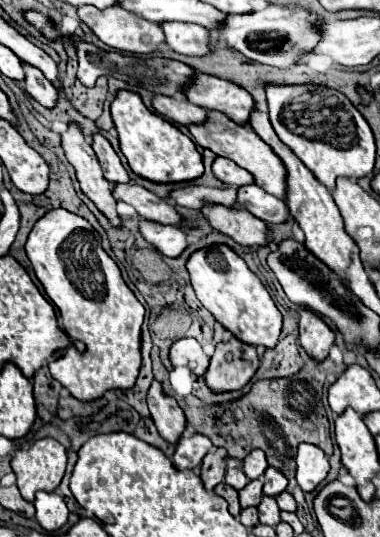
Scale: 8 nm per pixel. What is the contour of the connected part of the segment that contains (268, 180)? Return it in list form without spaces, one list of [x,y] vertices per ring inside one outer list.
[[[210,111],[206,123],[190,125],[188,129],[190,129],[194,141],[200,147],[210,149],[216,155],[222,155],[222,157],[228,157],[228,159],[236,161],[240,167],[244,167],[246,171],[250,171],[254,175],[254,183],[258,187],[262,187],[266,193],[286,201],[286,193],[288,193],[286,175],[288,175],[288,171],[286,171],[282,159],[272,151],[272,147],[268,147],[268,143],[264,143],[254,131],[250,131],[246,127],[240,127],[238,123],[234,123],[224,113],[218,113],[218,111]]]

